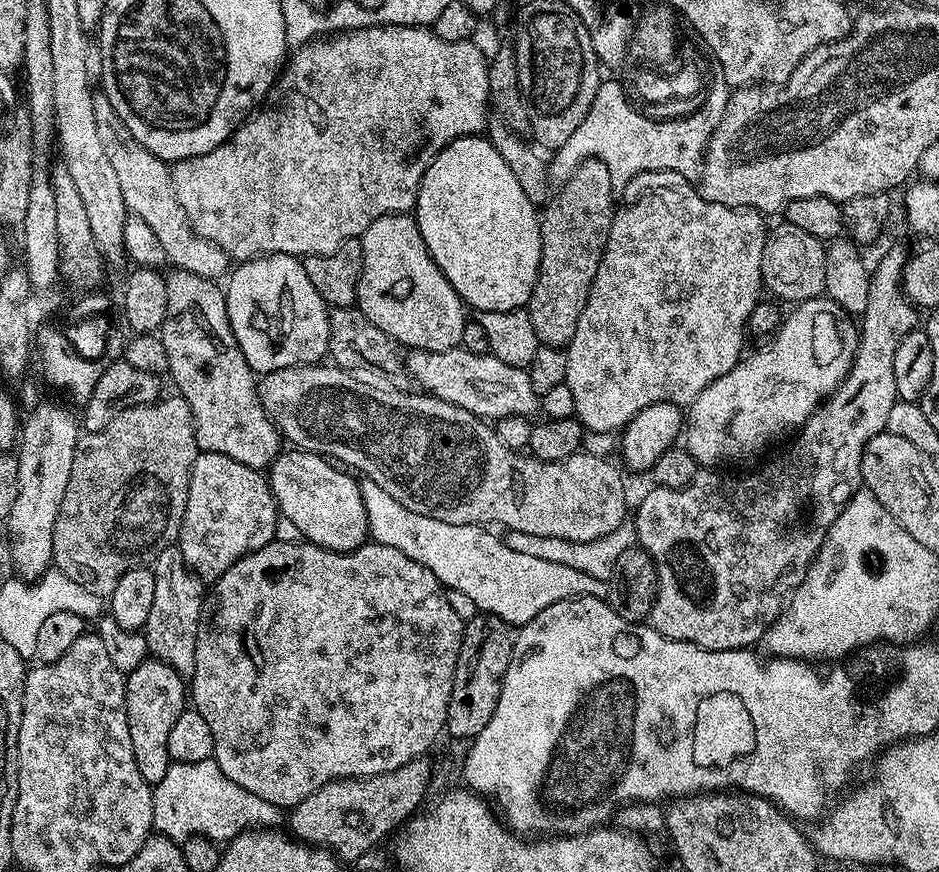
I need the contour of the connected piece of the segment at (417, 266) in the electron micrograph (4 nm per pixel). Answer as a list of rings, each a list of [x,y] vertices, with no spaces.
[[[415,215],[383,216],[370,222],[360,245],[364,261],[355,302],[360,313],[405,349],[445,352],[461,347],[466,305],[426,250]]]

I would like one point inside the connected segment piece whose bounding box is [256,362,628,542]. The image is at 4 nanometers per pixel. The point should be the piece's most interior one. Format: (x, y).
(437, 459)

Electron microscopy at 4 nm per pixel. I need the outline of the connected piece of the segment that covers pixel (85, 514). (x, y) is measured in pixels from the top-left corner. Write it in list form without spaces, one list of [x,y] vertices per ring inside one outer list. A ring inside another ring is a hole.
[[[165,395],[152,404],[134,406],[130,410],[118,414],[118,418],[114,418],[114,422],[110,422],[110,426],[97,432],[84,432],[76,441],[76,453],[74,454],[74,466],[70,470],[70,482],[66,482],[66,494],[62,498],[62,506],[58,510],[58,518],[54,522],[52,558],[59,571],[74,578],[74,582],[86,586],[86,590],[94,590],[94,594],[99,596],[105,598],[111,596],[114,586],[118,586],[118,578],[122,578],[122,574],[126,574],[126,570],[151,565],[159,552],[171,548],[177,543],[180,535],[182,518],[186,514],[186,498],[190,490],[192,467],[196,461],[198,449],[196,447],[196,427],[192,421],[190,406],[184,396],[171,395]]]

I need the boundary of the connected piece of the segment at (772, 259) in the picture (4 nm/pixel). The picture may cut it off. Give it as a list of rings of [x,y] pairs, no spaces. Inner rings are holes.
[[[780,222],[776,229],[769,231],[764,237],[762,250],[763,287],[773,292],[777,301],[814,300],[825,295],[826,286],[826,254],[825,241],[814,238],[814,234],[806,234],[806,230],[798,230],[798,226]]]

